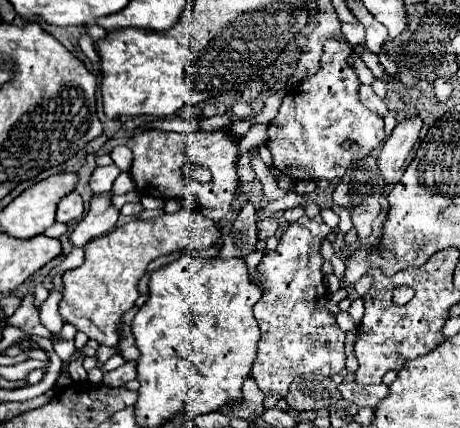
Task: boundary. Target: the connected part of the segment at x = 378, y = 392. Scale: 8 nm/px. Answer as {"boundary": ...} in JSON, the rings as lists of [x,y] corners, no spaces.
{"boundary":[[[342,383],[340,393],[345,400],[356,403],[358,407],[372,407],[374,409],[388,395],[388,387],[384,383],[372,385],[372,387],[362,387],[358,383]]]}

